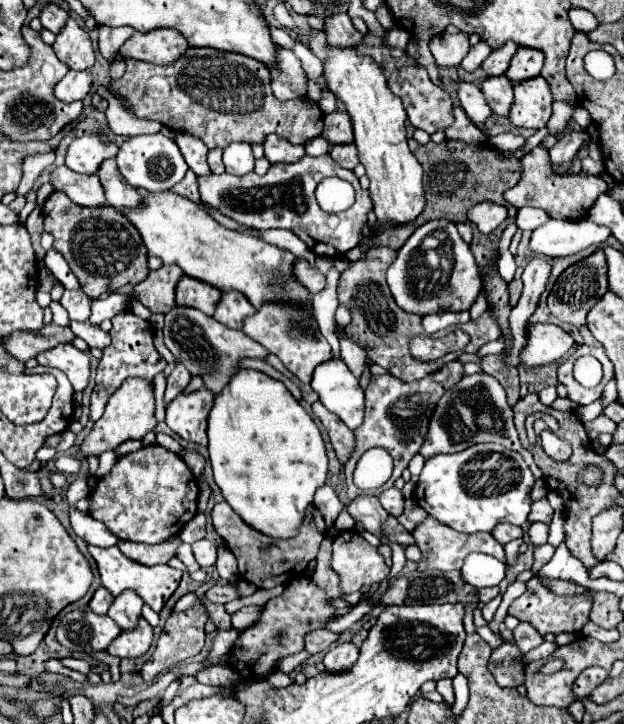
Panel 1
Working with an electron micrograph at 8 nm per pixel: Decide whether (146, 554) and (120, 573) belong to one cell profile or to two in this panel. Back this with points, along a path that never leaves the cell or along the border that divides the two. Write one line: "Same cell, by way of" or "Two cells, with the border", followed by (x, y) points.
Two cells, with the border (117, 545), (124, 553), (124, 556), (134, 560), (134, 562), (148, 566), (168, 563)

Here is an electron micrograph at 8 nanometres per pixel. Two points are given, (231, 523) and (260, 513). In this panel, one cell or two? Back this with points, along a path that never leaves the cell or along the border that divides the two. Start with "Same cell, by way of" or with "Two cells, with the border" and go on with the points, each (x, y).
Two cells, with the border (224, 501), (232, 507), (232, 510), (248, 526), (257, 530), (257, 533), (280, 540), (291, 539)

